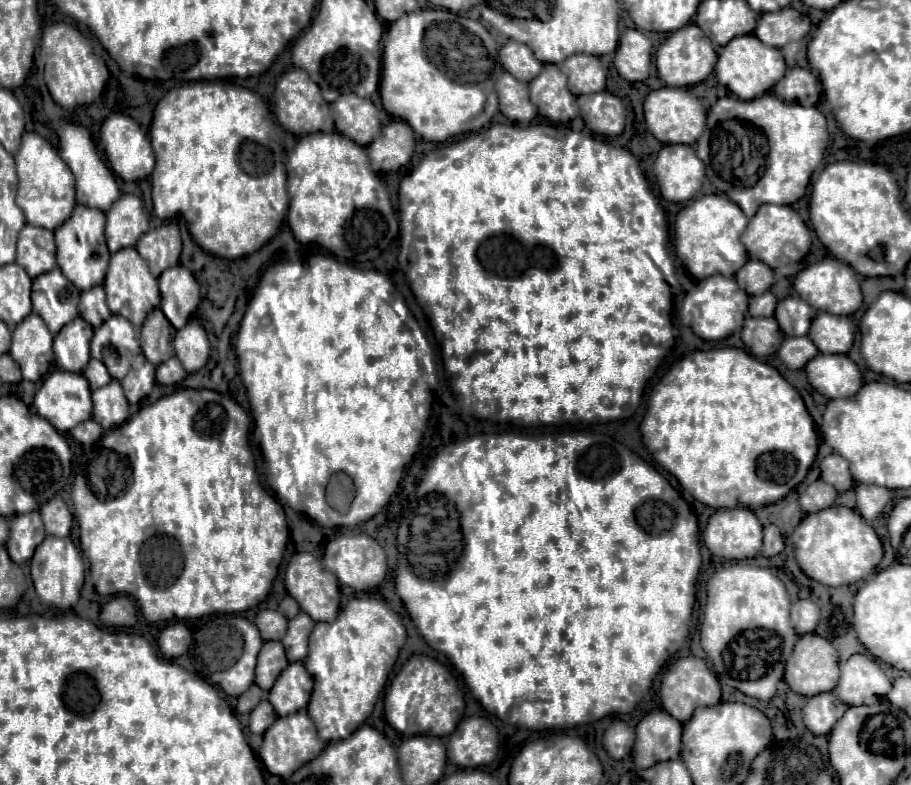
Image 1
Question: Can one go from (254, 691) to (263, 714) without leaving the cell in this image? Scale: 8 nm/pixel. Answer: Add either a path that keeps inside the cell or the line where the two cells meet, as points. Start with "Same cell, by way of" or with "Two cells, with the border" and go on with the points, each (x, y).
Two cells, with the border (250, 713), (257, 707), (257, 704), (259, 704), (259, 702), (261, 702), (261, 700), (265, 698)

